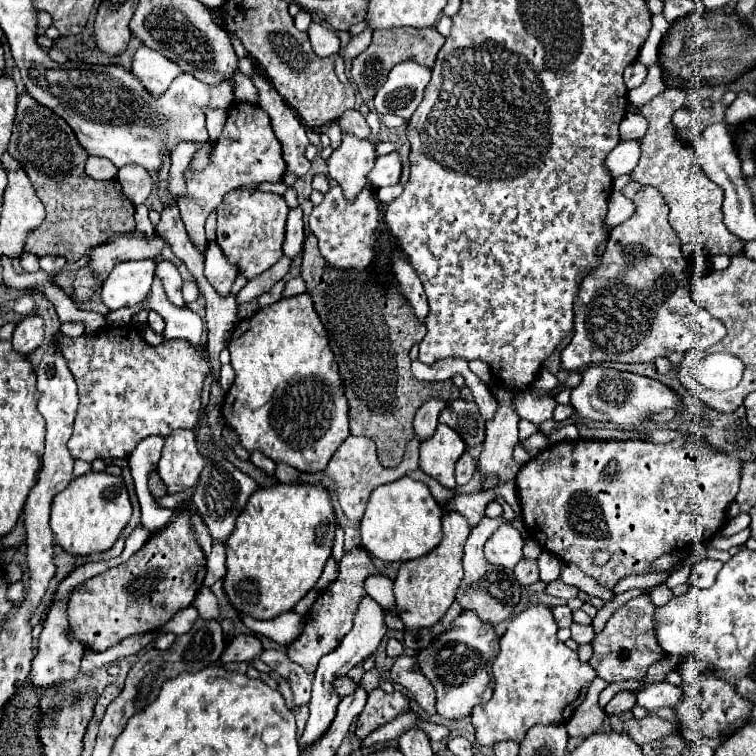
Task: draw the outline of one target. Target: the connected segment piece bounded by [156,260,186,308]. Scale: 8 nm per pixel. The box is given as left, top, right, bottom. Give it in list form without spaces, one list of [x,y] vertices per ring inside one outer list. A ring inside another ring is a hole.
[[[168,260],[164,262],[158,262],[156,266],[156,274],[160,276],[162,284],[164,284],[164,292],[168,296],[168,300],[174,304],[174,306],[186,306],[182,304],[182,292],[180,292],[180,274],[176,270],[176,266]]]

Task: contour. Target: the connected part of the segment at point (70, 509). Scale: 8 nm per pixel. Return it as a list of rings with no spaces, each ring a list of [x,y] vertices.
[[[88,472],[74,478],[62,492],[54,496],[50,528],[54,532],[56,544],[66,552],[74,556],[88,556],[108,550],[120,538],[130,516],[132,504],[122,476],[112,476],[108,472]]]

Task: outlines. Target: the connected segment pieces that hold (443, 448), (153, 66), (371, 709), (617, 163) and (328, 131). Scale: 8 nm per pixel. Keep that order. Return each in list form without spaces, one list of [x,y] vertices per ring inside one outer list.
[[[438,424],[438,430],[420,442],[420,470],[438,480],[444,488],[454,490],[454,464],[466,450],[464,440],[446,424]]]
[[[148,46],[138,48],[132,62],[132,72],[142,82],[142,86],[146,86],[146,90],[150,90],[150,94],[156,98],[166,92],[166,88],[178,74],[182,74],[178,64],[170,62]]]
[[[374,690],[368,696],[368,702],[362,710],[362,714],[358,716],[358,724],[356,724],[356,736],[360,740],[364,740],[370,732],[374,732],[376,728],[380,728],[382,724],[394,720],[396,716],[400,716],[402,712],[406,712],[410,708],[408,698],[402,692],[392,692],[386,694],[384,690]]]
[[[620,142],[606,158],[606,170],[612,178],[630,174],[640,160],[640,142]]]
[[[337,121],[328,122],[321,127],[321,132],[325,133],[331,140],[330,146],[335,150],[341,143],[341,130]]]

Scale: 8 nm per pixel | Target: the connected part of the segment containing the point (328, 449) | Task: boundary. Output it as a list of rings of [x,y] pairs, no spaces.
[[[304,292],[292,298],[282,298],[258,310],[252,318],[236,324],[228,342],[230,364],[236,372],[234,384],[226,394],[222,416],[226,424],[238,432],[242,446],[248,452],[264,452],[274,462],[290,464],[300,472],[320,472],[346,440],[348,432],[348,402],[342,390],[342,378],[336,358],[328,344],[326,328],[322,326],[312,298]]]

